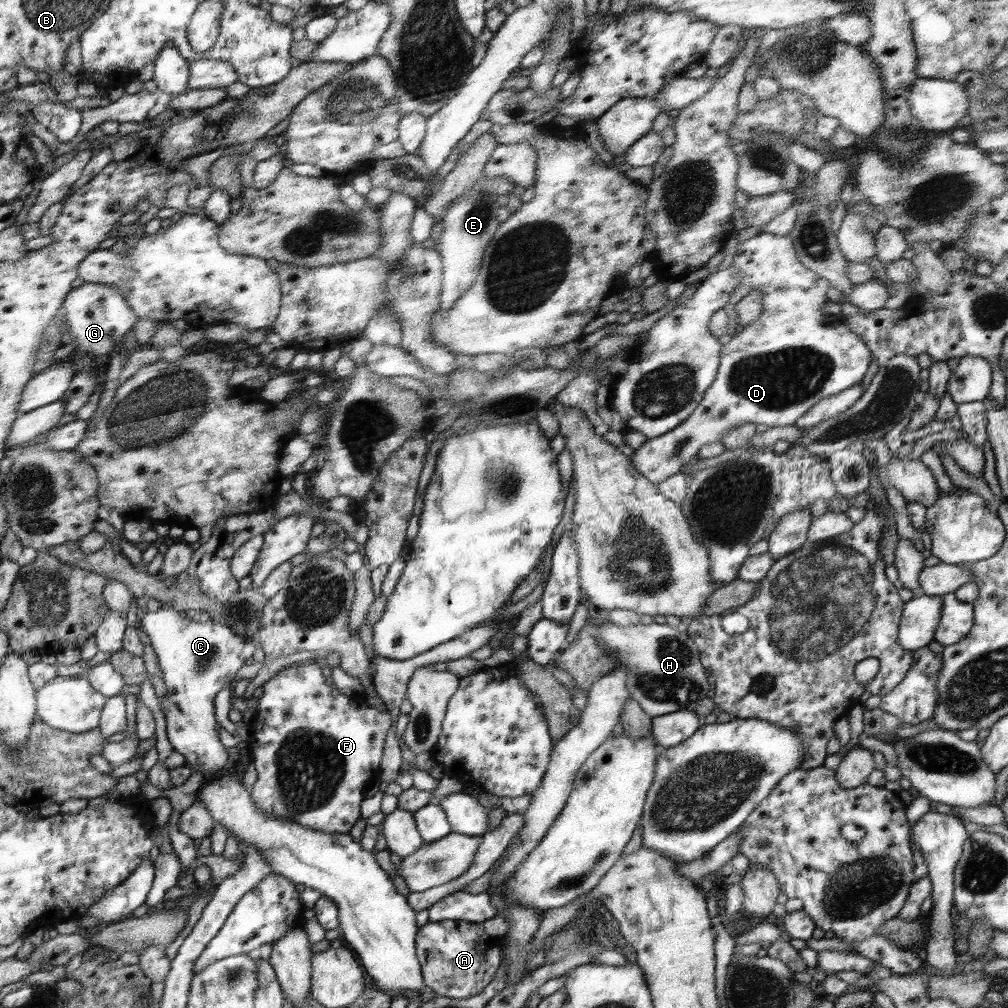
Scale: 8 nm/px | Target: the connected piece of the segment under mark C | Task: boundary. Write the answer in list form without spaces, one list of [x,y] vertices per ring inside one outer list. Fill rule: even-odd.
[[[164,602],[158,611],[141,612],[137,625],[150,637],[164,675],[166,694],[160,705],[173,750],[184,756],[184,765],[194,774],[202,772],[206,780],[220,776],[226,768],[228,752],[216,734],[214,697],[234,683],[244,660],[254,656],[256,644],[243,640],[231,627],[210,618],[203,617],[200,623],[186,619],[174,603]]]

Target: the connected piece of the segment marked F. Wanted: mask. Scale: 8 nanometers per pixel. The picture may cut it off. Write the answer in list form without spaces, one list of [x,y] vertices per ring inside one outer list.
[[[314,660],[294,663],[263,684],[258,713],[244,732],[256,770],[251,794],[261,810],[278,818],[295,819],[312,830],[346,834],[360,818],[364,790],[377,782],[393,720],[388,712],[372,708],[364,692],[347,696],[335,686],[326,684],[326,677],[320,672],[321,665],[321,661]]]

